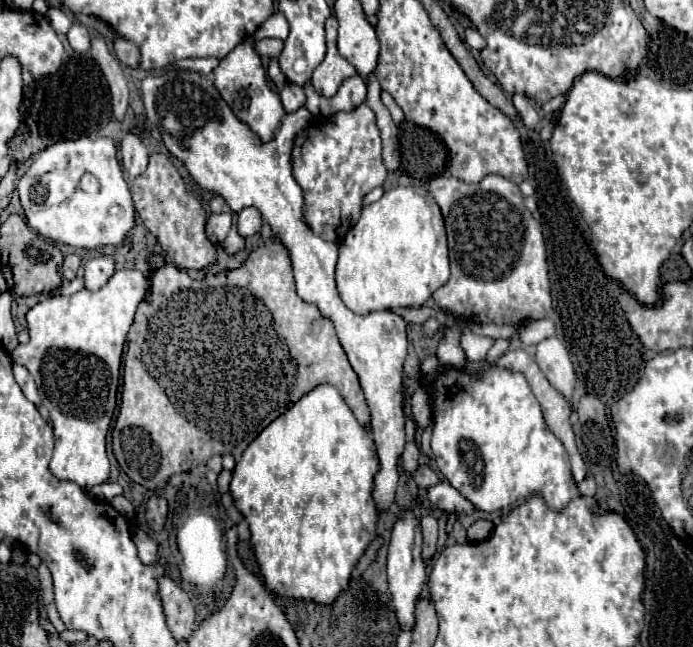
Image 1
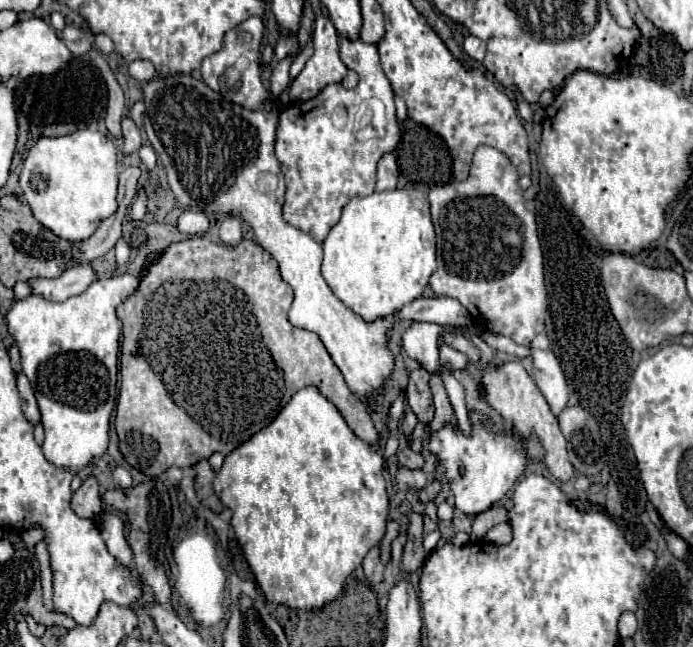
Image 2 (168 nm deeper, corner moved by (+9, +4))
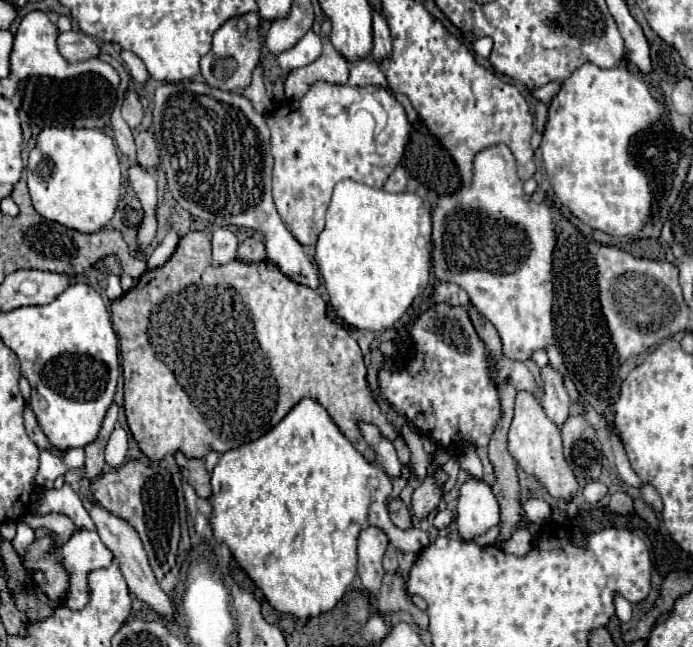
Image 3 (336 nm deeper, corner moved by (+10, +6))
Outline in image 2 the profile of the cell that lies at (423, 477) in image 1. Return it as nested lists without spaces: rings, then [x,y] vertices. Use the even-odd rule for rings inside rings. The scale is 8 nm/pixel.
[[[406,445],[406,447],[400,447],[398,453],[396,453],[396,457],[398,457],[398,461],[400,461],[404,467],[408,467],[408,469],[422,469],[422,465],[424,465],[422,453],[414,453],[408,445]]]

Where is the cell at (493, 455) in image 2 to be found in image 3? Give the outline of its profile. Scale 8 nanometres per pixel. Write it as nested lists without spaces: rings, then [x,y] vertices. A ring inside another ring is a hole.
[[[469,477],[459,489],[459,507],[457,507],[457,531],[465,541],[471,541],[475,535],[485,533],[489,527],[499,523],[499,503],[493,495],[493,489],[483,479]]]

